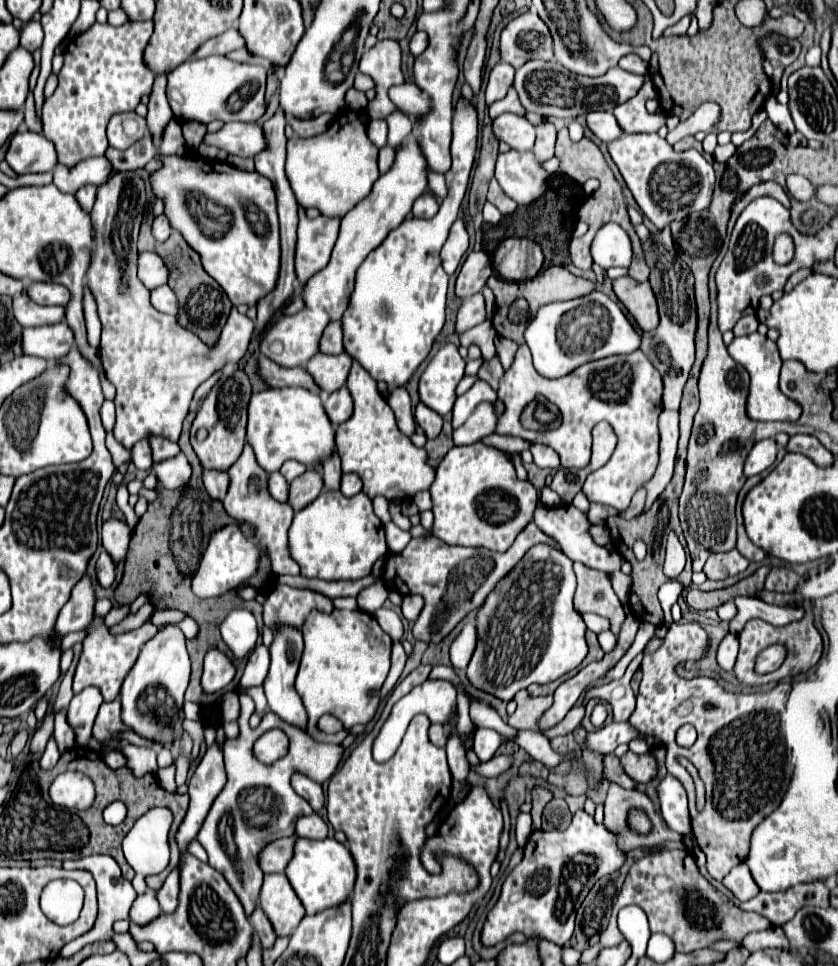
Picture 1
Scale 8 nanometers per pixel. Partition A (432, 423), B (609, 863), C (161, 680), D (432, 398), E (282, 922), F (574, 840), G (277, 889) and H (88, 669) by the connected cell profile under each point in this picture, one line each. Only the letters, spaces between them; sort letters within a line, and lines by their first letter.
A
B F
C
D
E G
H

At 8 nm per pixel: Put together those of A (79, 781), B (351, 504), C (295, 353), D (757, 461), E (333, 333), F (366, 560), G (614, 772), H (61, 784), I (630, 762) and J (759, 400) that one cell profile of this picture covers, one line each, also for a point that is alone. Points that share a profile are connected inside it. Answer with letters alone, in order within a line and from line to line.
A H
B F
C
D
E
G
I
J

